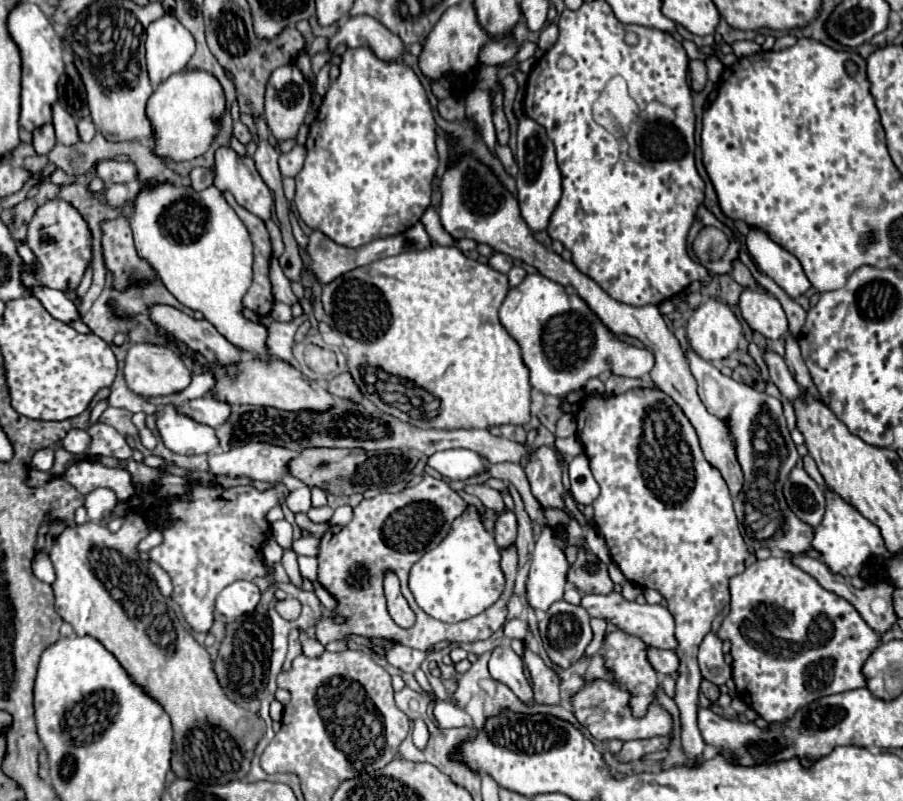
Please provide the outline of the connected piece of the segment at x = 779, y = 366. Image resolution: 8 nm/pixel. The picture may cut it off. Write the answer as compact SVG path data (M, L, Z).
M767 352L767 354L763 354L763 356L765 356L767 368L769 368L771 382L777 384L781 396L787 398L789 402L795 402L795 400L803 398L803 396L801 396L801 388L799 388L799 384L795 384L791 372L787 370L785 360L783 360L781 356L777 356L775 352Z

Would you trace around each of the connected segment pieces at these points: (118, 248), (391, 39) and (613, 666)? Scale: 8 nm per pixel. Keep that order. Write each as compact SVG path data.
M123 216L103 224L103 254L107 268L113 272L117 290L123 290L129 282L155 276L153 268L137 256L129 222Z
M349 16L341 22L337 34L329 40L329 48L339 44L345 44L347 48L367 46L383 60L401 60L405 48L395 34L387 32L387 28L371 16Z
M621 628L605 634L605 642L603 644L605 644L605 650L613 654L613 656L605 656L605 668L615 678L615 682L631 696L629 698L629 708L631 708L633 716L635 718L643 718L647 714L647 708L653 702L657 702L657 690L661 688L659 674L655 672L655 668L651 666L651 662L647 658L649 646L641 638L631 636L625 630L621 630Z

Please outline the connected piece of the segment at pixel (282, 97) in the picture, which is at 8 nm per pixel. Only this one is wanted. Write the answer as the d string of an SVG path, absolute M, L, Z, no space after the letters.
M295 64L281 66L271 74L269 84L267 84L267 94L265 94L265 120L279 142L285 142L297 136L299 126L305 122L310 100L309 84Z

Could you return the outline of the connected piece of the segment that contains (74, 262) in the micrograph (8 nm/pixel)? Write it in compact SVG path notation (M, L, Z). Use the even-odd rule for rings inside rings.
M61 198L49 200L37 208L35 216L27 224L25 244L37 256L37 262L27 264L21 272L21 284L25 288L47 286L61 292L77 290L85 276L85 270L93 262L93 242L87 220L69 202Z

